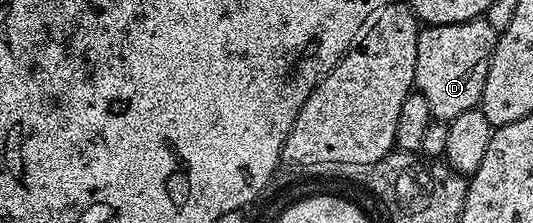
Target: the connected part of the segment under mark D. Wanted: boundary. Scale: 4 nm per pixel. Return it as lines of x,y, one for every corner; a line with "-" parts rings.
484,17
449,25
424,25
421,28
414,89
424,96
435,120
450,122
462,115
462,111
479,106
497,36
497,29
490,27

